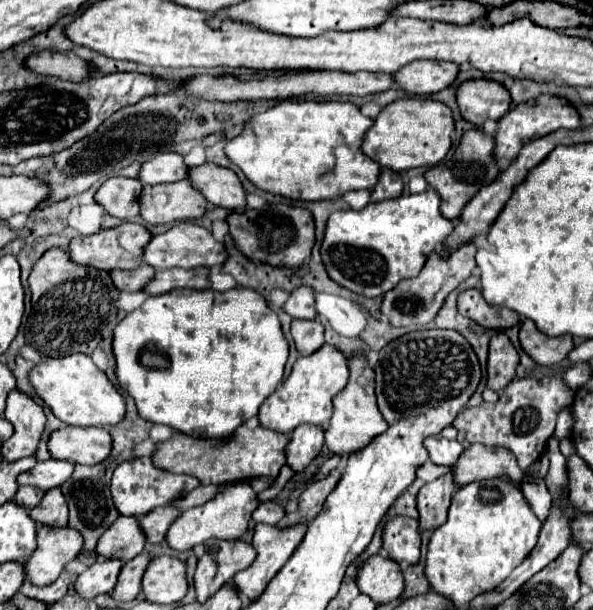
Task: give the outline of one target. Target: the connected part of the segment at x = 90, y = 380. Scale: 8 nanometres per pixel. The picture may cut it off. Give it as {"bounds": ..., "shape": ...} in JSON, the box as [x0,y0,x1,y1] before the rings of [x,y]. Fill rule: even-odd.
{"bounds":[29,354,125,426],"shape":[[[85,354],[63,358],[47,358],[29,372],[29,382],[35,394],[51,408],[51,412],[71,426],[113,426],[125,416],[125,398],[109,384],[107,376]]]}

